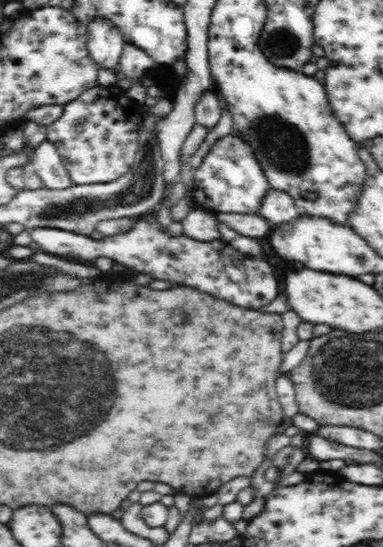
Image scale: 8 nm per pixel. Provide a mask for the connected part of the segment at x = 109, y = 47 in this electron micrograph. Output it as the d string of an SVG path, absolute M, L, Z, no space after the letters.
M98 17L87 25L87 48L92 61L110 71L119 69L124 51L124 35L108 19Z

